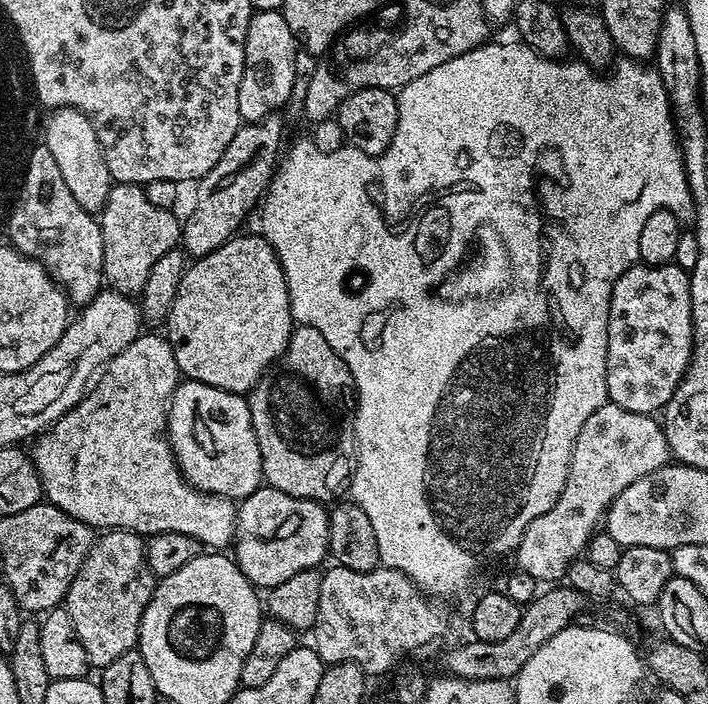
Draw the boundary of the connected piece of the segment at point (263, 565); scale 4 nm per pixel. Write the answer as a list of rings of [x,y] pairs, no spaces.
[[[262,486],[254,490],[245,500],[239,501],[236,510],[236,538],[234,541],[234,559],[242,574],[253,586],[267,590],[294,578],[294,574],[302,574],[302,570],[319,569],[320,563],[329,555],[328,548],[329,509],[321,501],[294,498],[290,494],[282,494],[282,490],[274,490]]]

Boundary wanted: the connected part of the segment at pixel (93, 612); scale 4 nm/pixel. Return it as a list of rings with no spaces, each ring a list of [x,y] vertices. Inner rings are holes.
[[[108,530],[101,536],[88,551],[66,597],[70,622],[74,622],[89,665],[96,670],[103,670],[114,658],[122,658],[137,647],[142,614],[154,591],[154,577],[148,569],[140,533]]]

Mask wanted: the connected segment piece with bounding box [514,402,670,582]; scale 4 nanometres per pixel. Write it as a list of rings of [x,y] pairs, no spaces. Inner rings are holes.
[[[611,402],[598,406],[598,410],[594,410],[594,414],[590,414],[590,418],[586,418],[586,422],[574,442],[572,464],[568,467],[566,486],[562,486],[562,494],[558,494],[558,502],[554,502],[554,506],[550,506],[550,510],[546,510],[546,514],[534,518],[534,522],[530,522],[530,526],[526,526],[520,544],[514,553],[515,567],[521,572],[530,574],[530,578],[534,578],[537,582],[563,581],[566,576],[566,566],[572,563],[574,554],[583,553],[587,549],[589,540],[597,531],[596,523],[599,520],[601,523],[606,506],[612,503],[613,498],[622,494],[622,490],[626,490],[626,486],[630,486],[630,482],[658,470],[664,464],[669,463],[669,460],[670,453],[666,434],[661,421],[655,415],[634,414],[630,410],[622,410],[622,406]]]

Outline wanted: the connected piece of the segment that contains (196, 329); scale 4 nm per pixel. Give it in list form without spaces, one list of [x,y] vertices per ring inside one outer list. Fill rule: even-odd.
[[[237,234],[222,246],[218,246],[218,250],[193,259],[182,274],[182,282],[178,282],[178,294],[174,294],[174,306],[170,306],[170,314],[166,321],[166,329],[168,328],[166,339],[169,346],[174,350],[174,362],[178,362],[181,377],[193,380],[196,376],[204,376],[204,332],[292,332],[294,321],[290,310],[290,294],[288,293],[286,278],[284,277],[282,266],[278,262],[276,251],[272,249],[270,242],[265,240],[263,236],[259,234],[253,234],[253,236],[244,235]]]

